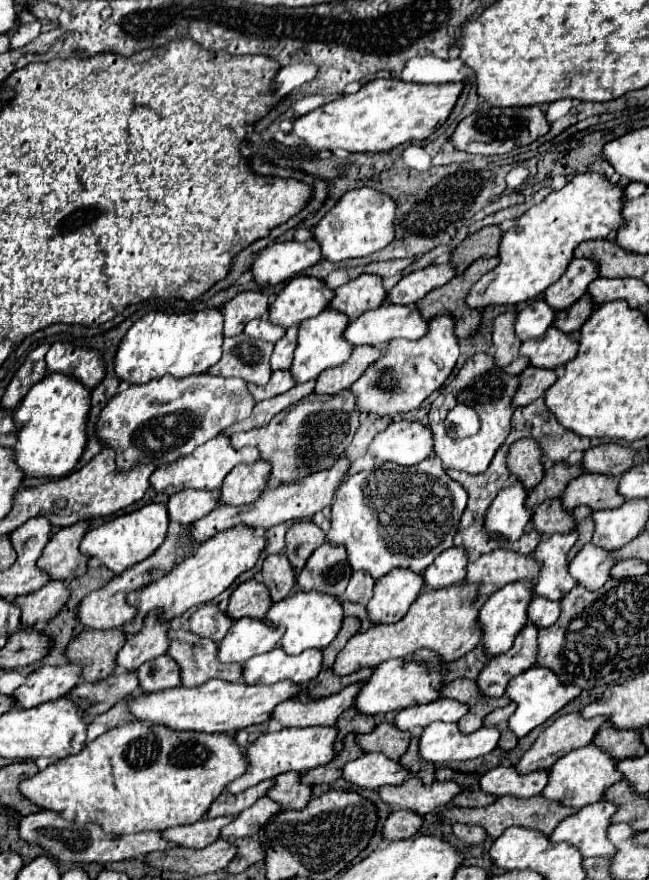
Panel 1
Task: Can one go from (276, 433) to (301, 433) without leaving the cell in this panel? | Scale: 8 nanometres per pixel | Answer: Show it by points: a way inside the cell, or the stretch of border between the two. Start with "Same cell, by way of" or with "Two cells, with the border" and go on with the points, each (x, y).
Same cell, by way of (288, 431)

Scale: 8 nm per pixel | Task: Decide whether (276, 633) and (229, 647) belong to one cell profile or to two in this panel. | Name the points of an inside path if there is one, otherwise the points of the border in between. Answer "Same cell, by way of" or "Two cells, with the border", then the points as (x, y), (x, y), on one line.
Same cell, by way of (252, 637), (233, 647)

